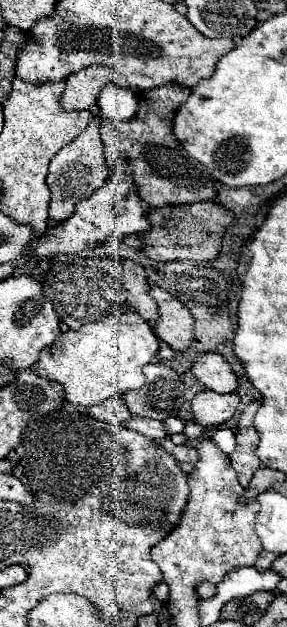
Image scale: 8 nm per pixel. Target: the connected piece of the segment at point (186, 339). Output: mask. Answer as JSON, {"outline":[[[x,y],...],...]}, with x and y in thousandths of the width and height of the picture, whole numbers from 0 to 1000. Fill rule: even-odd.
{"outline":[[[557,458],[523,461],[557,493],[557,512],[544,515],[544,534],[606,560],[648,560],[676,537],[676,509],[659,493],[613,474]]]}

